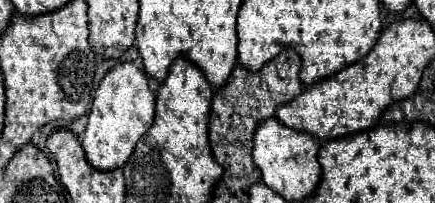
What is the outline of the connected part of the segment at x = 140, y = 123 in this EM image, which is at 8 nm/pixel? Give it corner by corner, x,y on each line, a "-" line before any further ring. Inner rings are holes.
125,61
111,67
95,91
95,99
89,111
87,129
81,135
81,145
87,153
89,163
95,169
109,171
123,167
135,149
135,141
147,133
155,115
155,95
149,89
147,73
135,63

